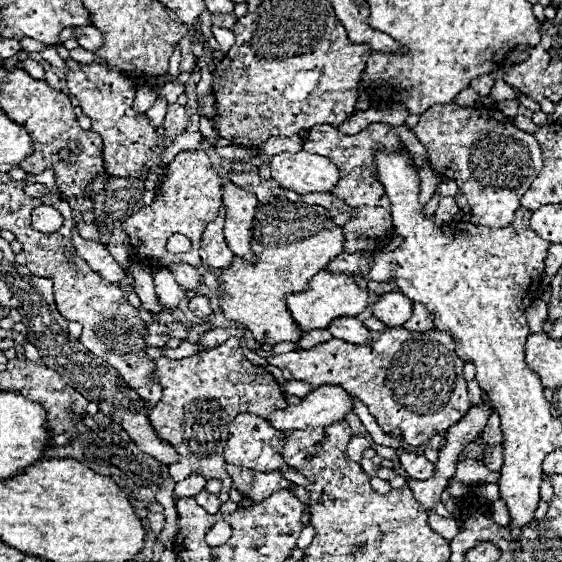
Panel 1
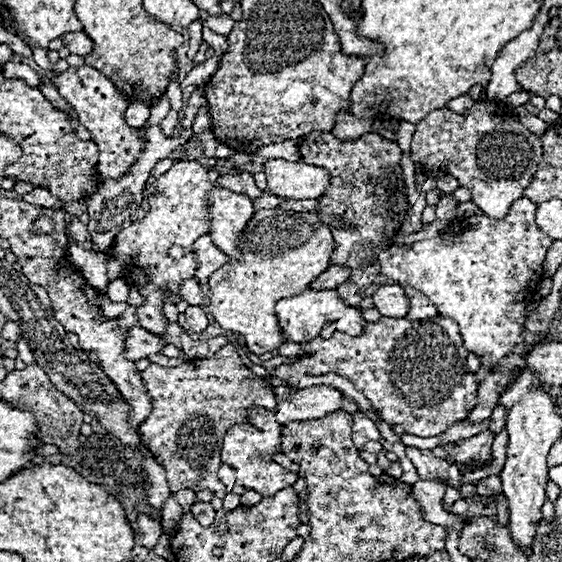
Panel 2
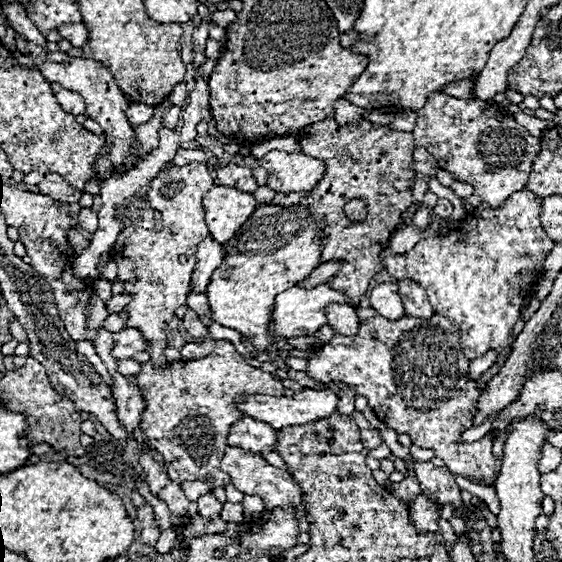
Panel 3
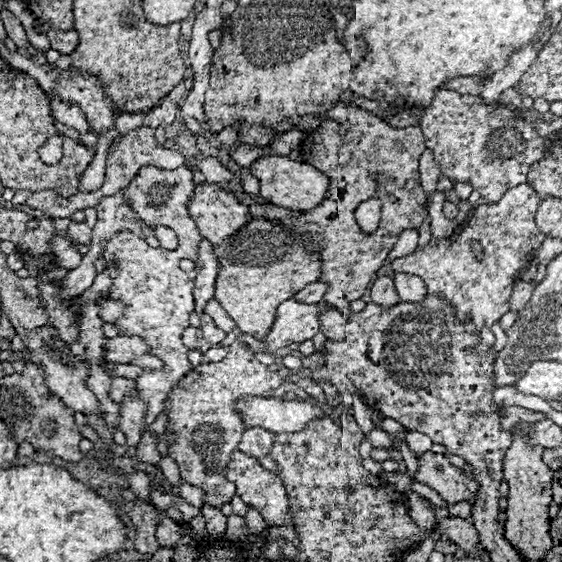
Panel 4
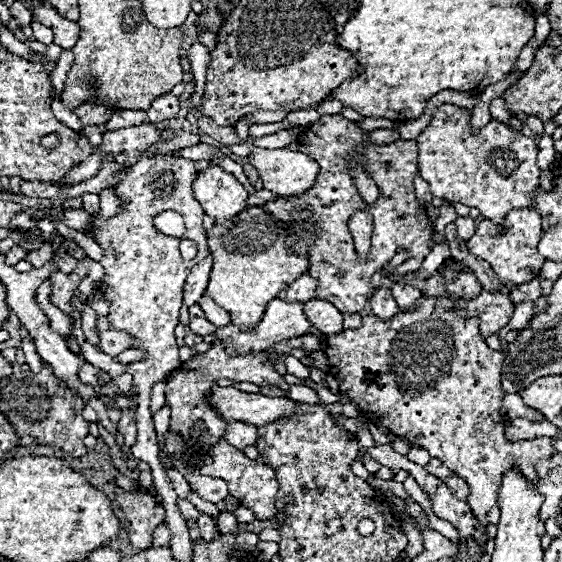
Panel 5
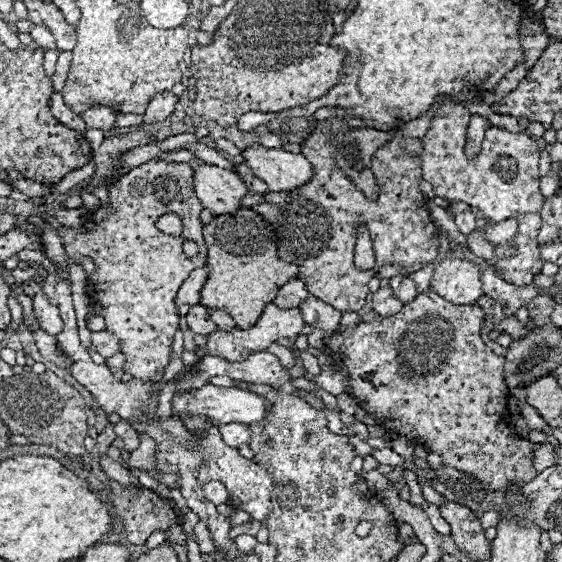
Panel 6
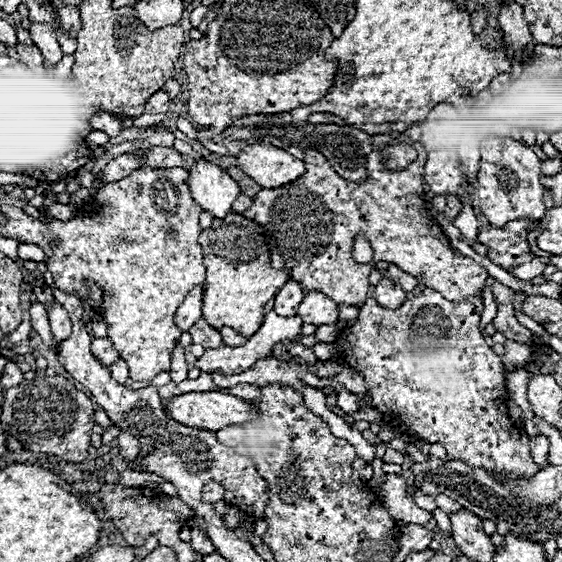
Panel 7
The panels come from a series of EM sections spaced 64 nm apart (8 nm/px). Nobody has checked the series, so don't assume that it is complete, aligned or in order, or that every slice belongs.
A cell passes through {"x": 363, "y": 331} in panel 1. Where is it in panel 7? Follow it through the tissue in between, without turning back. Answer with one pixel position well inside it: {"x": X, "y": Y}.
{"x": 314, "y": 310}

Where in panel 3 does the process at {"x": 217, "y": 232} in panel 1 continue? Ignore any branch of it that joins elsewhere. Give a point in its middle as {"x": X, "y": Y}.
{"x": 211, "y": 257}

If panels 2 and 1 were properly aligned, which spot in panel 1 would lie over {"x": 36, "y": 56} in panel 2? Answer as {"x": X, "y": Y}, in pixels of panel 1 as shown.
{"x": 40, "y": 48}

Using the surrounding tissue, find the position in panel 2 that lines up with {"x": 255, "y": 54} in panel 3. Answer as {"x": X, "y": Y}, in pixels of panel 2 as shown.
{"x": 251, "y": 59}

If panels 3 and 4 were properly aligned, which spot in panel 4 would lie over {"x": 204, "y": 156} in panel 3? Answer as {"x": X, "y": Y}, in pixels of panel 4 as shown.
{"x": 195, "y": 158}

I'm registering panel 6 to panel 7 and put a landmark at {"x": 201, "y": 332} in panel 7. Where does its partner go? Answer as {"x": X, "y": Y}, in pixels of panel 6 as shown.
{"x": 198, "y": 320}

